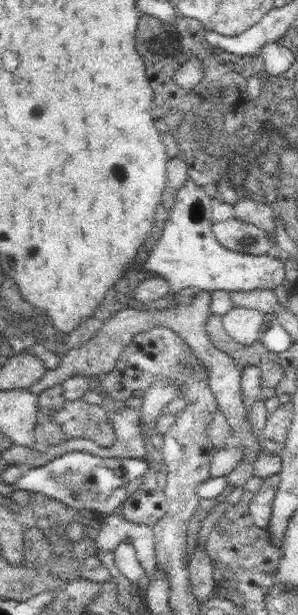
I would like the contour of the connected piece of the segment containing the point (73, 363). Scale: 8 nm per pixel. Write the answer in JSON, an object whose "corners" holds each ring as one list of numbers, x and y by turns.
{"corners":[[195,291,195,297,189,305,181,305,181,307,157,307,155,311,151,313,139,313,137,309,125,309,125,311,117,311,113,313,105,323,103,327,87,341,83,343,79,349,71,349,63,361,59,361,59,367,57,371,49,371,47,375,47,387,51,387,51,381,49,377,57,377,57,387,61,385,61,379,67,381,67,377,71,377,73,373,83,373,87,377,103,377,107,373,111,373,115,369,115,363,119,361,119,357,123,355,123,349,129,347,129,343,135,339,135,335,139,331,147,331,149,327,163,327,163,329,169,329,171,333,175,333,183,343,187,343,187,347,195,353,195,357,203,363,203,367,207,367,209,371,209,377,207,377,207,387,213,395,213,399,217,401,221,415,227,419,229,427,231,427,231,433,233,435,241,435,243,437,243,443,241,443,241,453,243,453,243,459,237,463,237,467,227,475,227,483,233,485,233,489,237,487,245,487,245,483,253,477,253,463,257,459,257,455,263,451,261,449,261,443,257,443,259,435,255,435,251,431,251,421,247,417,247,411,243,407,243,399,241,399,241,367,237,365,237,361,233,361,231,357,227,357,223,351,215,349,205,333,205,325,207,325,207,319,211,315,211,293,209,291]]}

